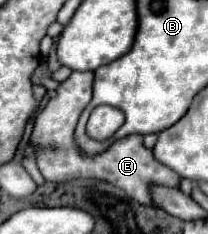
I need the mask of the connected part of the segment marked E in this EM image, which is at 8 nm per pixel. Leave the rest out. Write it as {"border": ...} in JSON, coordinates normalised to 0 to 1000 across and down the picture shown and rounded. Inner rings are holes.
{"border":[[[351,303],[332,338],[284,355],[274,406],[236,423],[216,466],[178,483],[159,603],[207,637],[188,645],[178,671],[178,714],[197,748],[226,774],[332,774],[361,756],[486,765],[591,808],[649,859],[688,876],[736,876],[716,842],[716,791],[764,774],[764,791],[861,799],[870,756],[841,731],[822,731],[803,705],[745,688],[736,645],[688,620],[688,577],[611,577],[457,671],[418,671],[409,654],[380,654],[380,620],[361,620],[361,534],[380,517],[399,457],[418,457],[418,440],[438,432],[438,372],[447,372],[438,303]]]}

